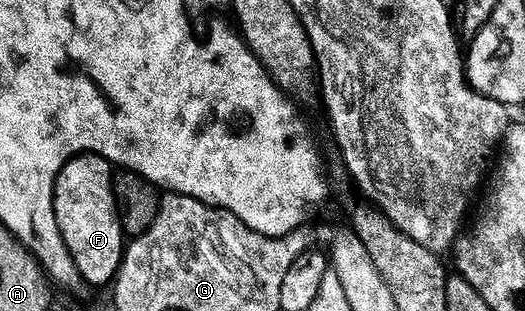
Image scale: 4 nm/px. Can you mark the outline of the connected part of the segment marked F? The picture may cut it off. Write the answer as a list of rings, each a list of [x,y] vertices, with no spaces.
[[[78,155],[71,159],[56,179],[56,196],[54,197],[54,213],[58,221],[58,229],[70,257],[74,257],[74,265],[78,265],[78,273],[84,278],[85,284],[91,287],[104,287],[113,282],[124,264],[126,236],[116,208],[116,184],[114,167],[100,155]]]

